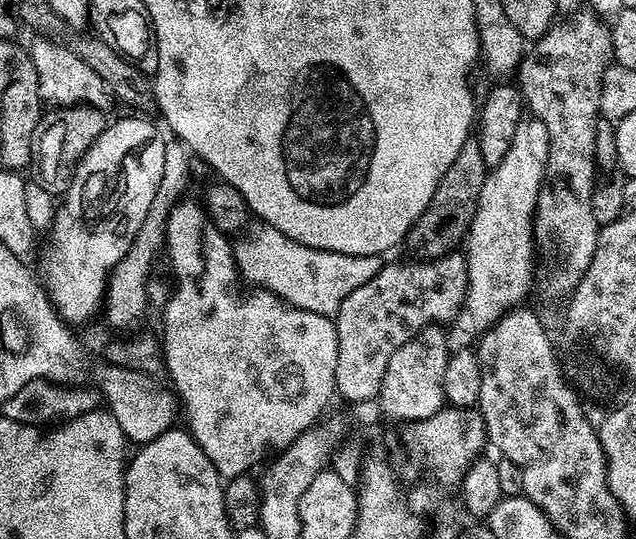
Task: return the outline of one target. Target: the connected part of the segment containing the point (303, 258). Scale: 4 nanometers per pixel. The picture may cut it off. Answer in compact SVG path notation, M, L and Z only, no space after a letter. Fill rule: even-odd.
M258 223L249 240L236 241L233 256L237 259L237 271L246 285L270 292L293 308L311 310L315 314L336 317L339 306L359 286L371 282L383 267L381 256L352 256L331 250L319 250L303 246L287 234L275 230L270 224Z

